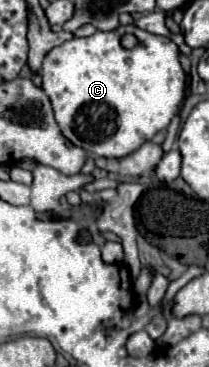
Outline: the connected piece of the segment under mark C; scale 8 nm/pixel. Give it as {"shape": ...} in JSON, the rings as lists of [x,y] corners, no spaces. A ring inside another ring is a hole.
{"shape":[[[119,26],[109,32],[95,32],[89,38],[73,38],[61,46],[55,46],[45,54],[41,76],[41,88],[51,98],[57,124],[61,126],[65,138],[71,144],[105,158],[127,156],[143,142],[151,140],[157,132],[165,130],[171,118],[179,112],[187,86],[187,76],[179,64],[177,44],[171,38],[155,36],[137,26]],[[125,32],[135,32],[139,40],[139,44],[131,50],[125,50],[119,44],[119,38]]]}

